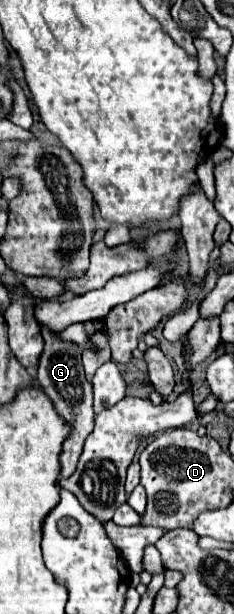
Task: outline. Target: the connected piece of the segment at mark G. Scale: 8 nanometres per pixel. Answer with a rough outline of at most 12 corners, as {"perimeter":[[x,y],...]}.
{"perimeter":[[43,329],[37,381],[71,427],[61,477],[93,431],[93,391],[81,349]]}

